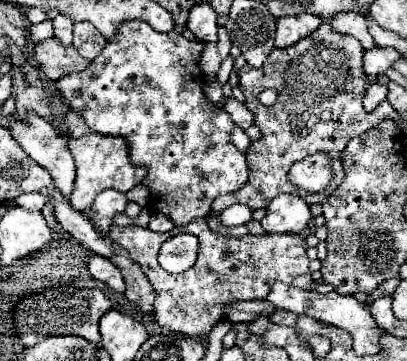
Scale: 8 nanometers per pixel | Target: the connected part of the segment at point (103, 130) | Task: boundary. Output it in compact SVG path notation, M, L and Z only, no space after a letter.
M127 20L119 26L117 36L107 40L107 46L85 70L55 82L65 104L81 114L93 132L125 138L131 164L147 168L143 186L149 188L151 212L165 214L175 226L185 226L199 216L209 216L211 202L219 194L229 194L245 186L249 176L245 154L231 142L235 122L225 110L209 102L203 92L205 76L199 68L203 48L205 42L187 40L177 30L161 34L143 20Z

